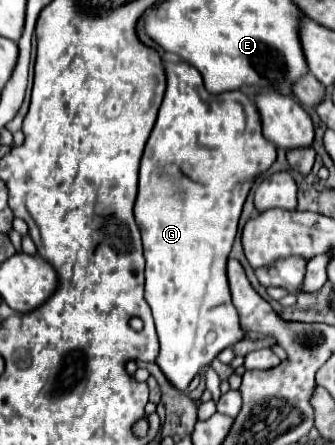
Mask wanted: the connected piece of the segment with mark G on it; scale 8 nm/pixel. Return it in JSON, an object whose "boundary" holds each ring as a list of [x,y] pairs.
{"boundary":[[[165,62],[163,66],[167,92],[140,161],[139,194],[133,212],[143,236],[147,260],[145,300],[151,306],[161,346],[155,362],[165,378],[179,392],[185,392],[189,382],[209,366],[221,350],[245,338],[235,306],[231,304],[225,264],[253,180],[275,162],[277,152],[275,146],[263,138],[255,104],[243,92],[231,90],[213,96],[205,90],[199,70],[191,64]]]}

